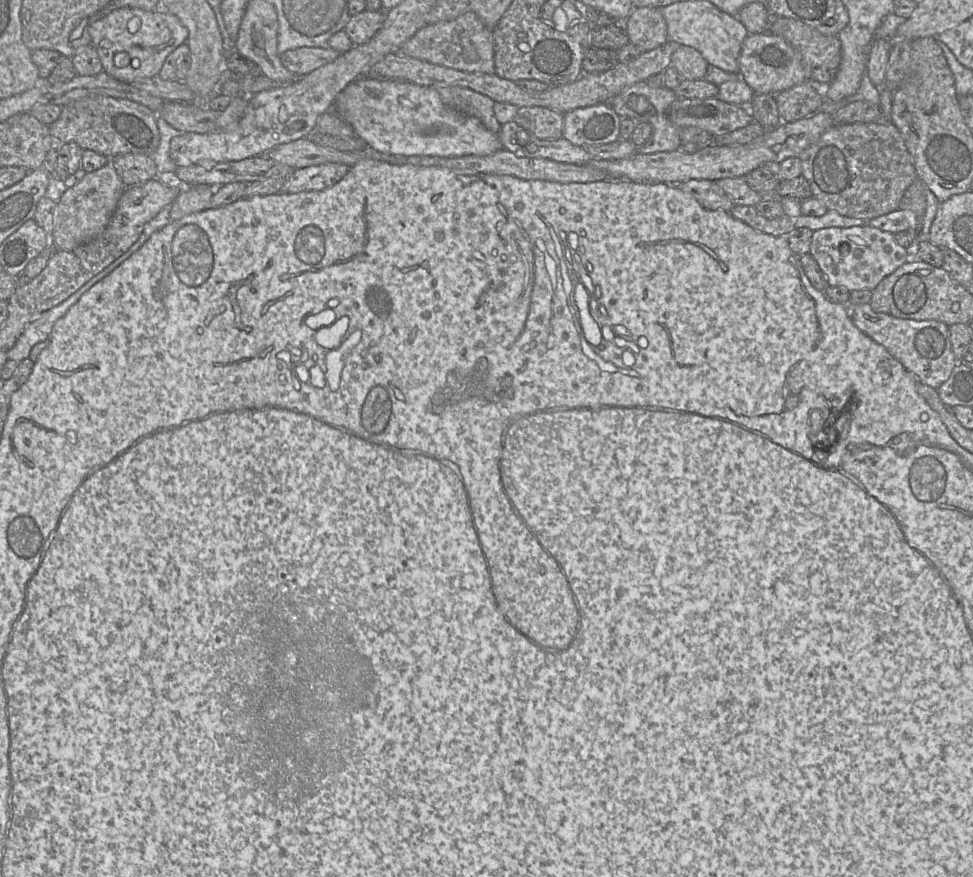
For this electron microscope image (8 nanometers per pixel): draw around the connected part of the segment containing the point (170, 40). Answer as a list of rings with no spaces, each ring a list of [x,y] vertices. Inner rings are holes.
[[[120,8],[88,26],[91,44],[96,49],[102,64],[103,72],[112,78],[131,84],[142,77],[158,76],[166,57],[188,38],[188,30],[174,15],[162,8],[145,11],[137,8]],[[118,52],[126,52],[130,64],[118,68],[113,57]]]

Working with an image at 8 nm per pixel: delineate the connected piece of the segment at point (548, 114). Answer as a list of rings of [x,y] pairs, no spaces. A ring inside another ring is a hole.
[[[518,107],[513,121],[539,139],[562,137],[564,114],[547,107]]]

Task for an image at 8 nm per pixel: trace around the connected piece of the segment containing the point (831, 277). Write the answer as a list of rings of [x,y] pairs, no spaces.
[[[867,223],[863,226],[829,227],[814,231],[809,254],[818,263],[829,286],[843,286],[850,292],[864,289],[873,291],[886,276],[909,260],[909,251],[896,242],[894,234]]]

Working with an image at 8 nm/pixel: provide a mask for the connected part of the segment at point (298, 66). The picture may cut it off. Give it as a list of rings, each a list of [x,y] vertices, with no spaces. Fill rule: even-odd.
[[[302,47],[288,50],[279,57],[282,65],[299,78],[334,61],[340,55],[341,53],[331,47]]]

